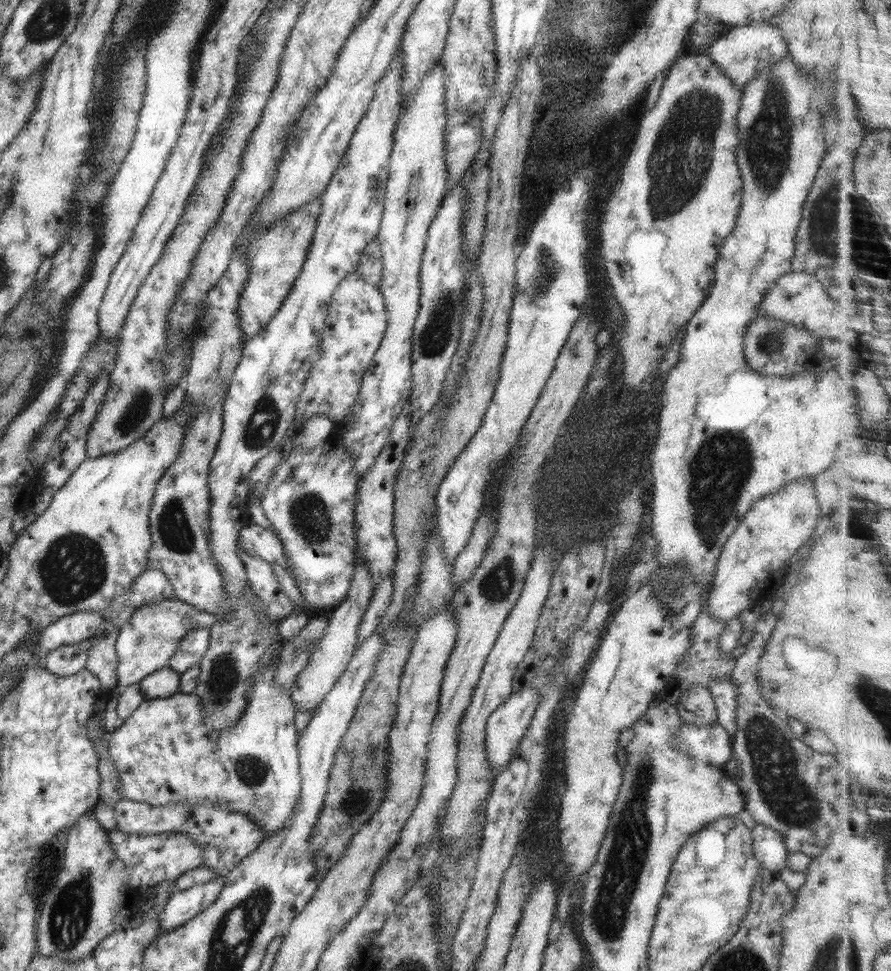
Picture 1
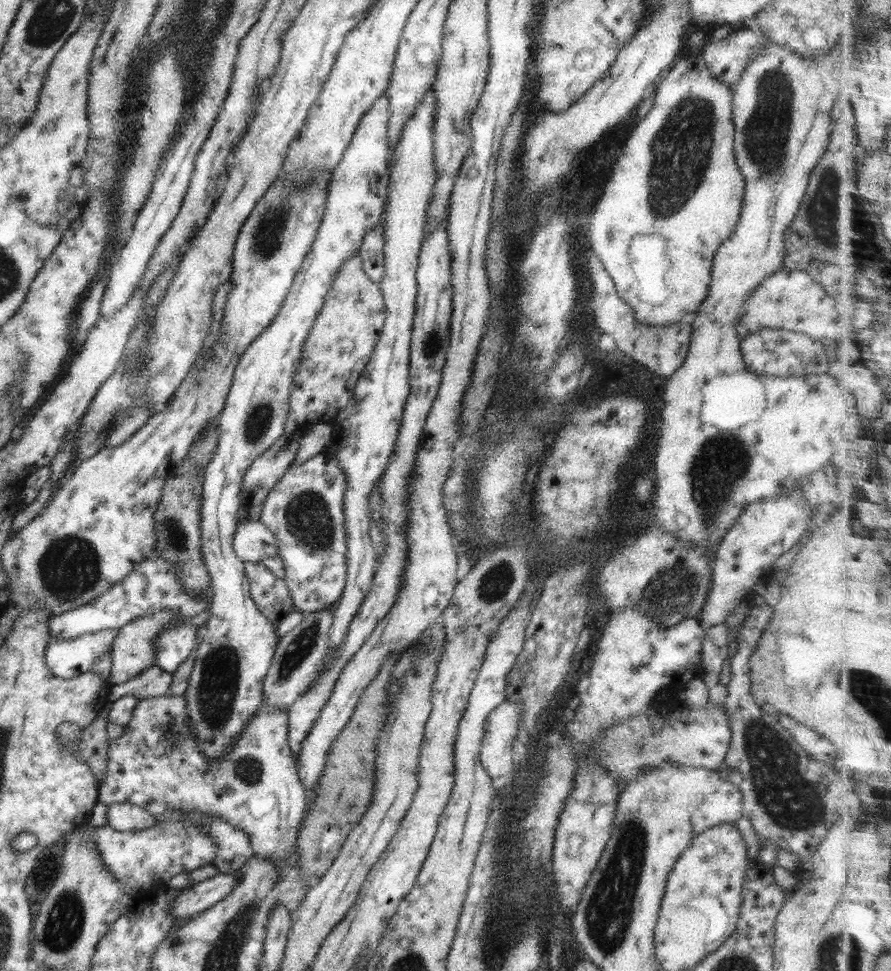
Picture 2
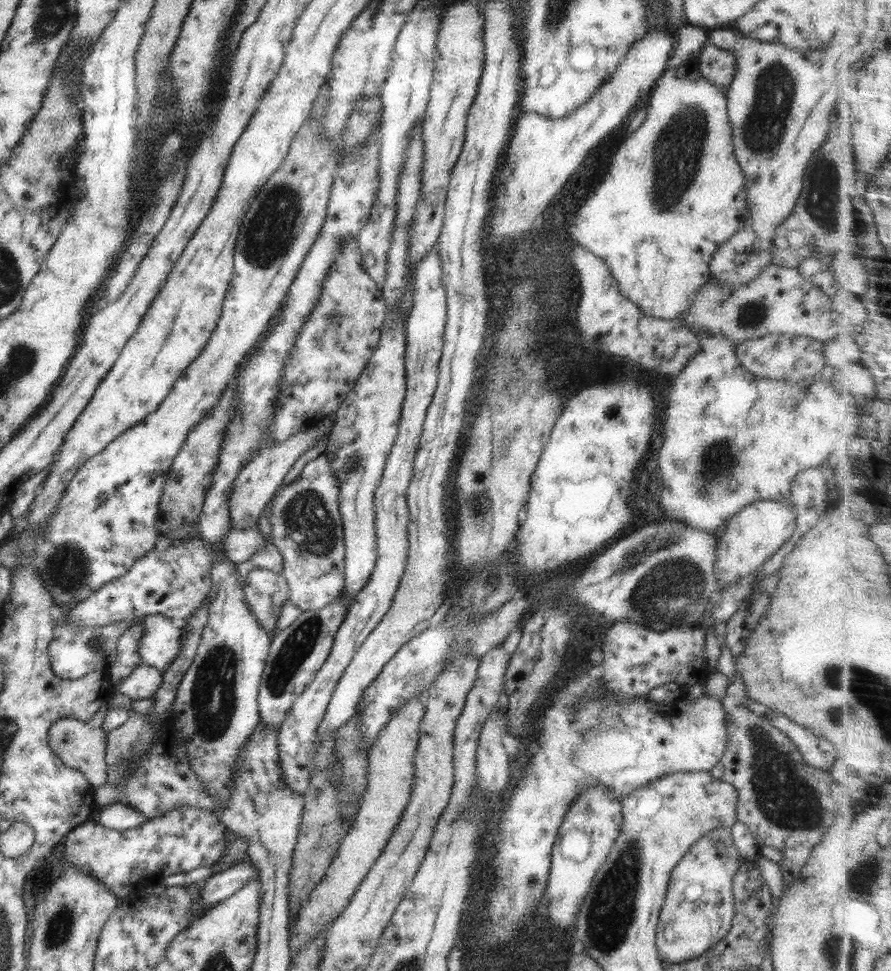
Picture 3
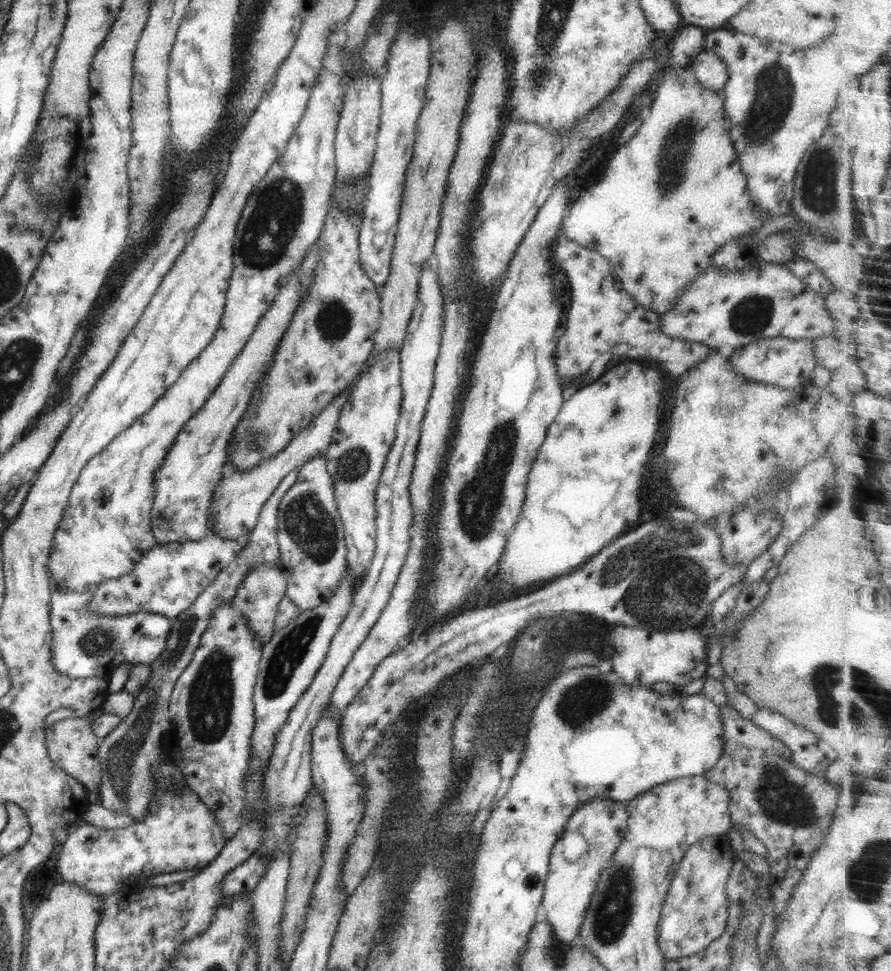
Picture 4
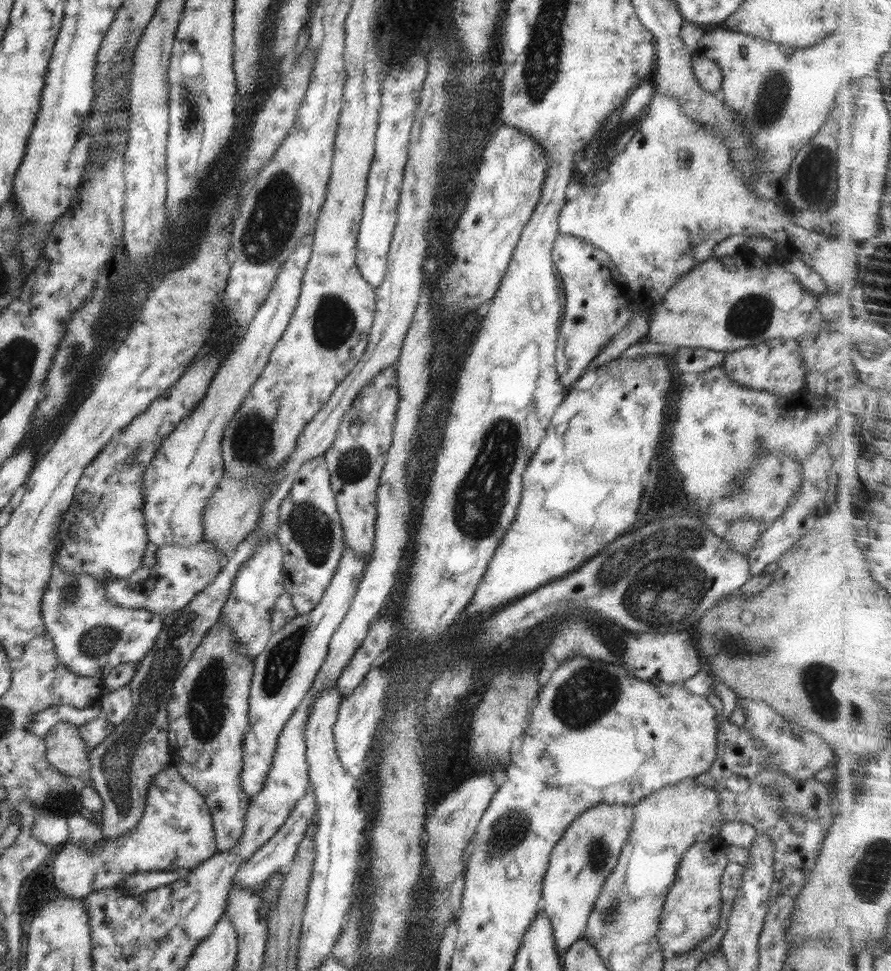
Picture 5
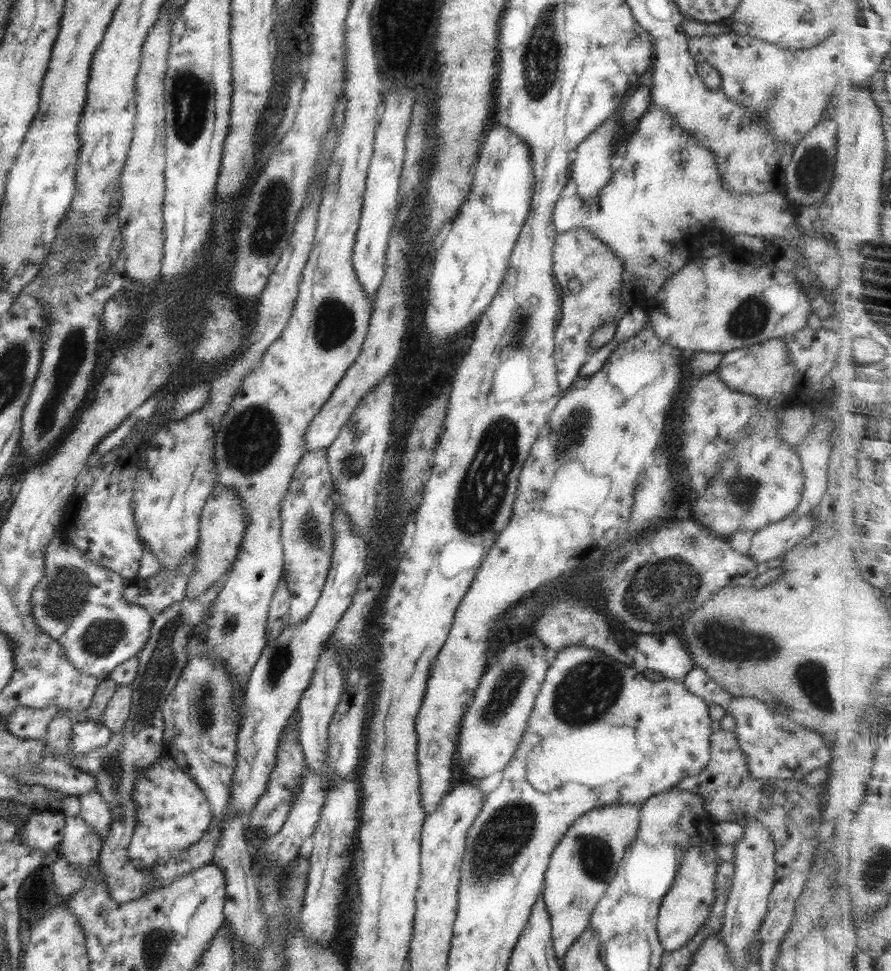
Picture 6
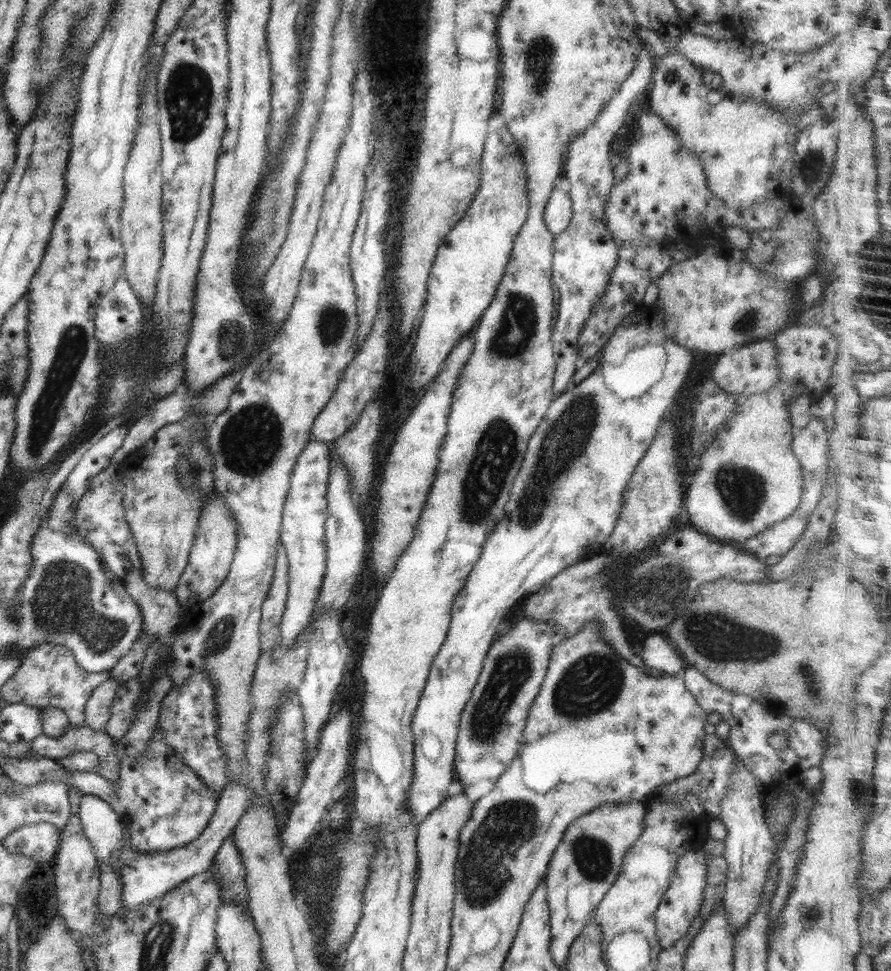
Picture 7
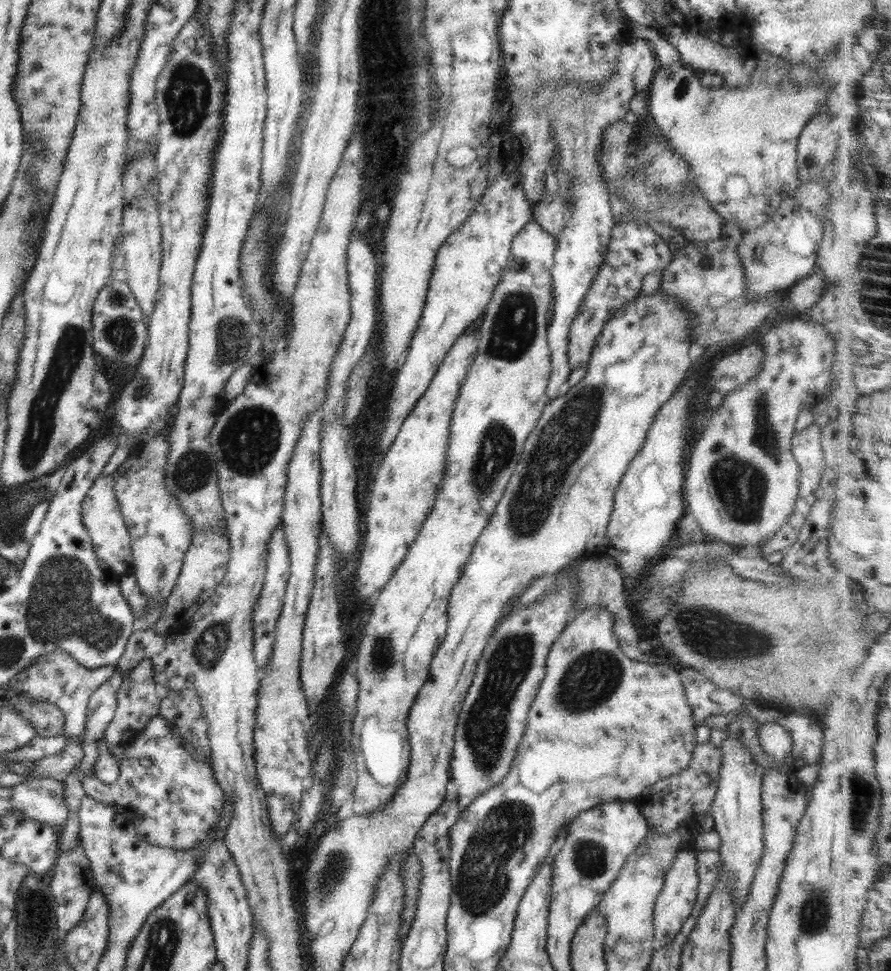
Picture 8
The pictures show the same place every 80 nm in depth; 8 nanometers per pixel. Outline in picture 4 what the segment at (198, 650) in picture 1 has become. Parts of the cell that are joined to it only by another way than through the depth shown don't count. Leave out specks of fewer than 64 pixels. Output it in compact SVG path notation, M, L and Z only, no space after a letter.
M86 587L80 591L65 591L53 588L50 597L50 626L53 639L51 646L52 662L54 666L68 678L88 678L90 676L110 675L120 663L128 663L130 666L138 663L150 664L156 661L165 651L166 641L173 623L173 619L161 614L139 612L115 617L103 617L89 611L89 604L93 595L93 588Z

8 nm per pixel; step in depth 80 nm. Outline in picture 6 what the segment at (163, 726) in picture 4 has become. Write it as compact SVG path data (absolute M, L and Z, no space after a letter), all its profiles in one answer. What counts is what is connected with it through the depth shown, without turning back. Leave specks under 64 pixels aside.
M231 568L216 585L198 598L182 599L171 604L159 613L154 612L153 623L148 640L142 647L139 657L139 667L135 679L128 684L133 690L131 697L132 708L125 727L120 732L112 734L106 746L95 748L88 753L76 756L76 762L71 766L88 773L94 790L104 798L110 810L109 835L103 842L99 853L99 868L107 876L105 885L110 896L117 902L130 902L151 890L153 874L140 872L126 856L130 838L136 826L136 802L134 802L134 788L139 774L156 759L159 759L166 750L162 743L163 720L161 703L166 702L167 696L176 685L176 681L188 662L187 646L191 639L193 628L206 620L209 608L228 580Z

